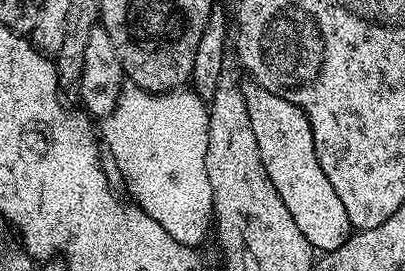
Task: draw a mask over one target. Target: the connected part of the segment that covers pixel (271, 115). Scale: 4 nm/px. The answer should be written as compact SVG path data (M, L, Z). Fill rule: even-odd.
M252 87L243 88L244 99L254 125L254 138L258 140L258 153L262 153L262 165L266 165L266 173L274 189L278 189L282 205L286 205L290 217L294 217L294 225L302 229L302 237L306 237L317 252L338 249L350 234L346 205L342 205L338 193L334 193L334 185L330 185L330 181L326 181L326 173L322 173L322 165L314 149L313 133L303 108L264 87Z

